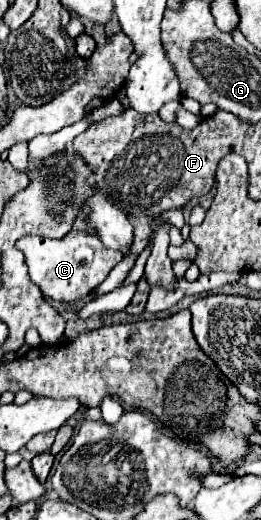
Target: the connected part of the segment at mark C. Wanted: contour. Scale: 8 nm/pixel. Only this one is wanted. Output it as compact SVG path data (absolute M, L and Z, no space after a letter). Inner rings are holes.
M70 231L62 239L50 239L40 235L22 237L18 241L18 247L26 253L32 281L42 289L44 297L54 301L76 301L90 295L92 289L100 285L108 277L112 267L124 257L122 251L104 247L96 233L86 231Z

